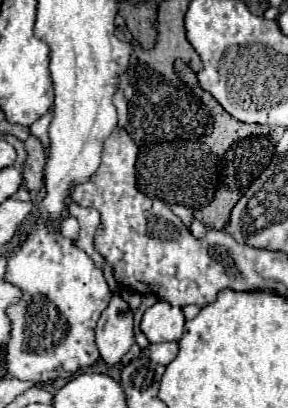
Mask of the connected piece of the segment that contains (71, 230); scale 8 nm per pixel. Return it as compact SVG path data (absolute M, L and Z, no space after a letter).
M64 215L62 221L60 221L60 231L62 231L64 237L68 237L68 239L74 241L78 237L78 231L80 231L78 221L72 215Z

